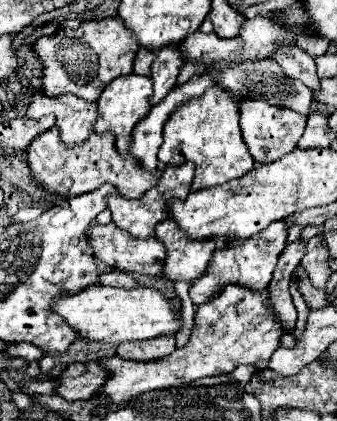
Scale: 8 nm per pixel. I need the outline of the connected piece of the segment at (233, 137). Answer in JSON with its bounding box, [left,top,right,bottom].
[158,87,254,191]

